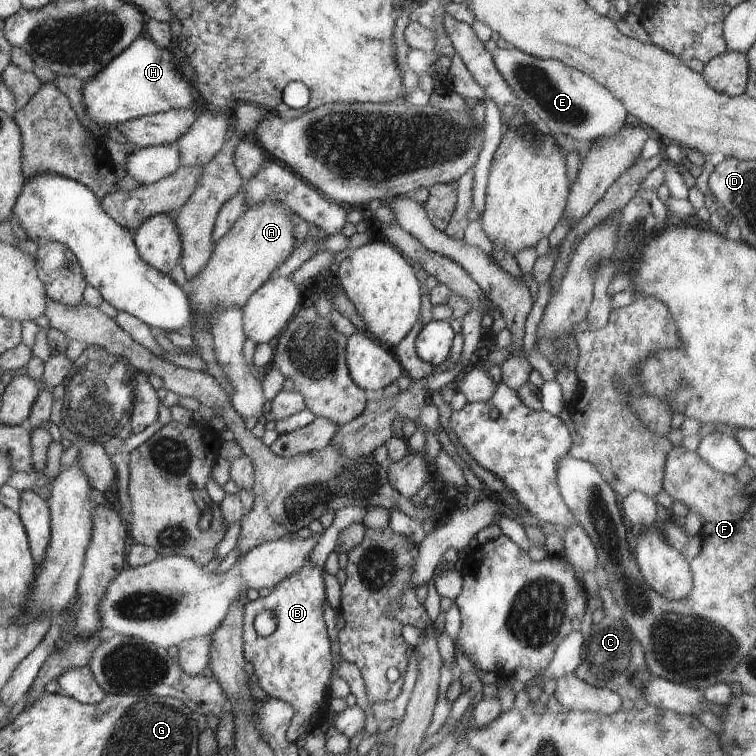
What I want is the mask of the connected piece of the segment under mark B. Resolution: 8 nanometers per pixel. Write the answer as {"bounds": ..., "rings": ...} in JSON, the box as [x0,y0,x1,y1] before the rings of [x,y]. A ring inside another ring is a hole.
{"bounds":[243,561,333,743],"rings":[[[307,561],[294,573],[288,575],[282,583],[278,583],[265,597],[245,606],[243,619],[243,651],[246,660],[254,666],[255,674],[258,676],[256,684],[266,692],[269,697],[283,700],[295,708],[295,716],[287,730],[287,740],[292,743],[298,742],[305,733],[320,728],[327,719],[328,710],[328,684],[333,678],[333,652],[331,651],[331,640],[329,638],[326,624],[322,618],[322,606],[326,602],[326,589],[323,581],[323,572],[320,566],[313,566],[314,562]],[[270,610],[274,612],[277,620],[276,630],[268,636],[260,636],[254,630],[254,618],[262,612]]]}

